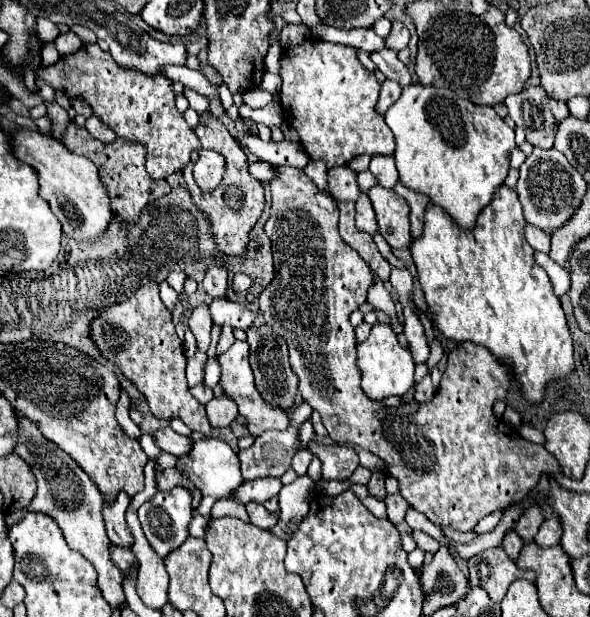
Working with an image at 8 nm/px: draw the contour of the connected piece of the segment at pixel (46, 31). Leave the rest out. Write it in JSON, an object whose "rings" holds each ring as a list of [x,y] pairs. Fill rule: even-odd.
{"rings":[[[40,18],[40,20],[36,20],[36,32],[38,32],[38,36],[42,40],[48,42],[48,40],[54,40],[58,36],[58,26],[54,22],[50,22],[50,20]]]}

